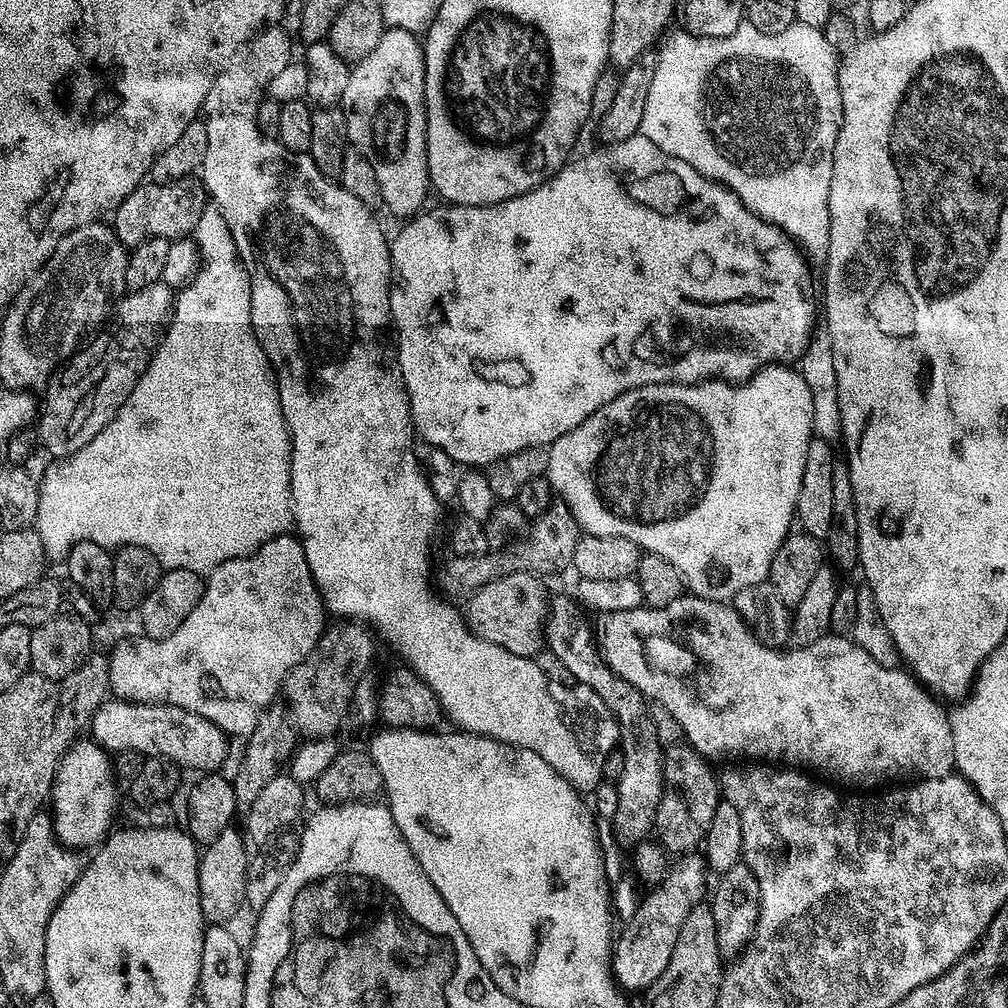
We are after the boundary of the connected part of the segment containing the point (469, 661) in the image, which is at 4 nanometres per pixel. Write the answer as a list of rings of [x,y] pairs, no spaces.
[[[268,26],[251,36],[239,50],[225,59],[217,71],[214,82],[204,99],[202,119],[206,126],[206,158],[202,165],[202,183],[205,193],[217,204],[218,214],[226,222],[230,234],[234,238],[236,252],[240,255],[245,270],[250,278],[250,310],[252,311],[252,328],[256,331],[258,342],[272,364],[276,374],[276,389],[280,395],[282,414],[288,423],[288,433],[292,435],[292,515],[294,528],[298,533],[300,545],[304,547],[306,562],[310,566],[312,580],[320,595],[323,607],[336,618],[348,622],[359,622],[367,626],[373,633],[377,632],[398,655],[403,663],[416,672],[426,686],[436,695],[437,705],[449,720],[449,725],[459,731],[471,733],[474,736],[489,736],[491,740],[501,740],[513,748],[534,750],[553,770],[561,776],[568,785],[581,793],[591,793],[604,779],[604,763],[606,758],[617,747],[620,739],[620,725],[610,714],[606,702],[594,694],[592,688],[577,687],[571,693],[572,712],[555,696],[553,685],[542,674],[535,659],[510,654],[502,646],[494,646],[494,642],[486,642],[477,636],[468,626],[468,621],[443,595],[432,589],[432,539],[436,536],[436,527],[440,524],[440,508],[442,501],[435,496],[429,484],[429,477],[413,452],[414,429],[412,412],[408,409],[408,391],[400,373],[400,363],[396,360],[396,349],[393,341],[384,337],[384,331],[389,331],[392,307],[392,250],[389,237],[384,237],[380,224],[375,220],[373,209],[367,208],[354,194],[350,194],[339,183],[323,176],[316,168],[308,154],[300,154],[295,159],[282,154],[282,149],[275,139],[263,138],[256,125],[256,112],[260,101],[265,99],[270,78],[275,78],[287,64],[293,63],[292,40],[280,29],[280,26]]]

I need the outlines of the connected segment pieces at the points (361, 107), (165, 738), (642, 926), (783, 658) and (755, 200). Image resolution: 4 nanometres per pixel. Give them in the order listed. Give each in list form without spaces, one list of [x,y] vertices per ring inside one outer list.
[[[388,28],[385,30],[382,38],[378,38],[378,46],[374,46],[374,50],[370,50],[370,54],[366,54],[366,58],[362,58],[358,63],[351,65],[342,101],[342,111],[346,117],[347,143],[355,151],[360,152],[366,158],[366,162],[370,162],[370,166],[378,178],[378,186],[382,186],[383,207],[385,209],[389,208],[396,216],[404,216],[403,218],[411,218],[417,215],[425,207],[424,199],[427,198],[428,192],[430,196],[428,151],[426,150],[426,126],[428,125],[428,119],[424,109],[424,45],[421,37],[417,33],[407,32],[401,28]]]
[[[114,698],[102,703],[92,716],[90,732],[92,730],[91,735],[96,742],[109,753],[117,754],[133,748],[148,758],[162,756],[173,760],[177,768],[186,770],[192,764],[192,728],[213,728],[215,725],[196,712],[173,704],[127,702]]]
[[[684,854],[680,860],[669,867],[663,880],[648,897],[641,899],[636,906],[632,920],[623,925],[624,933],[619,933],[610,956],[610,963],[615,979],[623,989],[641,988],[647,990],[652,983],[666,970],[666,962],[670,962],[670,954],[674,954],[674,942],[678,942],[678,933],[682,931],[682,921],[696,904],[706,896],[704,883],[710,877],[710,869],[700,854]]]
[[[691,594],[679,596],[677,600],[670,602],[670,606],[661,608],[641,606],[634,610],[613,612],[605,615],[603,620],[602,651],[608,665],[623,680],[630,682],[639,692],[644,693],[649,701],[657,700],[660,703],[659,707],[672,716],[678,722],[678,726],[682,726],[684,740],[705,758],[736,756],[732,758],[755,758],[760,762],[779,762],[784,766],[795,766],[797,769],[811,770],[813,773],[825,772],[826,775],[833,776],[833,778],[828,777],[833,781],[845,780],[848,784],[876,784],[872,786],[884,786],[889,782],[899,781],[896,780],[899,776],[933,780],[939,776],[953,775],[956,759],[949,709],[947,707],[944,709],[932,697],[935,695],[911,671],[903,672],[903,667],[900,666],[887,668],[886,665],[880,665],[874,658],[870,658],[870,654],[866,654],[866,650],[862,650],[862,646],[858,646],[847,635],[829,634],[810,646],[792,648],[787,650],[788,652],[767,648],[765,644],[758,643],[755,634],[744,625],[731,603],[703,600],[700,596]]]
[[[741,22],[738,30],[734,30],[734,34],[729,36],[694,36],[683,30],[677,30],[672,37],[670,36],[659,45],[661,48],[656,56],[656,65],[651,65],[650,68],[648,78],[650,94],[646,94],[646,110],[642,110],[639,135],[650,138],[650,142],[654,142],[658,150],[674,158],[682,158],[686,166],[694,166],[694,170],[701,172],[708,180],[717,180],[719,184],[723,184],[757,216],[779,225],[784,232],[796,240],[809,257],[827,257],[832,221],[830,182],[834,174],[834,146],[842,122],[842,98],[838,90],[838,74],[840,73],[838,57],[836,51],[830,46],[830,42],[826,42],[823,31],[814,26],[795,23],[790,26],[790,30],[782,30],[782,34],[761,36],[756,33],[754,26]]]

